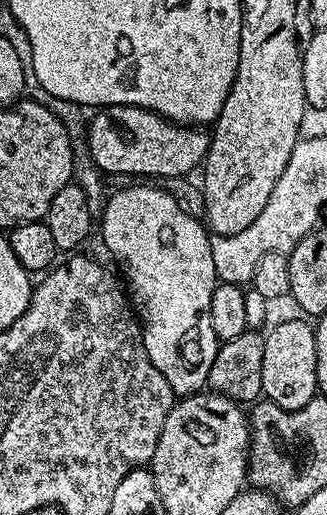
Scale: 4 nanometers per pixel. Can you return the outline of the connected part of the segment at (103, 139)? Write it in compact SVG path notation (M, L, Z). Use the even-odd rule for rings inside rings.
M110 105L105 109L98 109L90 119L90 128L86 131L85 146L90 148L92 161L98 170L110 175L138 175L134 177L150 177L146 175L159 175L162 179L178 179L189 171L197 172L203 166L210 148L210 135L205 130L194 125L171 123L157 115L155 111L149 111L143 107L124 107Z

